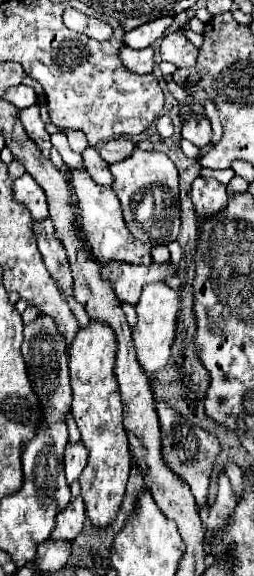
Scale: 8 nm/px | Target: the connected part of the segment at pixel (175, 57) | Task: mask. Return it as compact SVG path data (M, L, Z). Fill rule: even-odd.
M168 33L160 43L160 57L162 61L170 61L176 67L194 67L198 49L180 33Z

